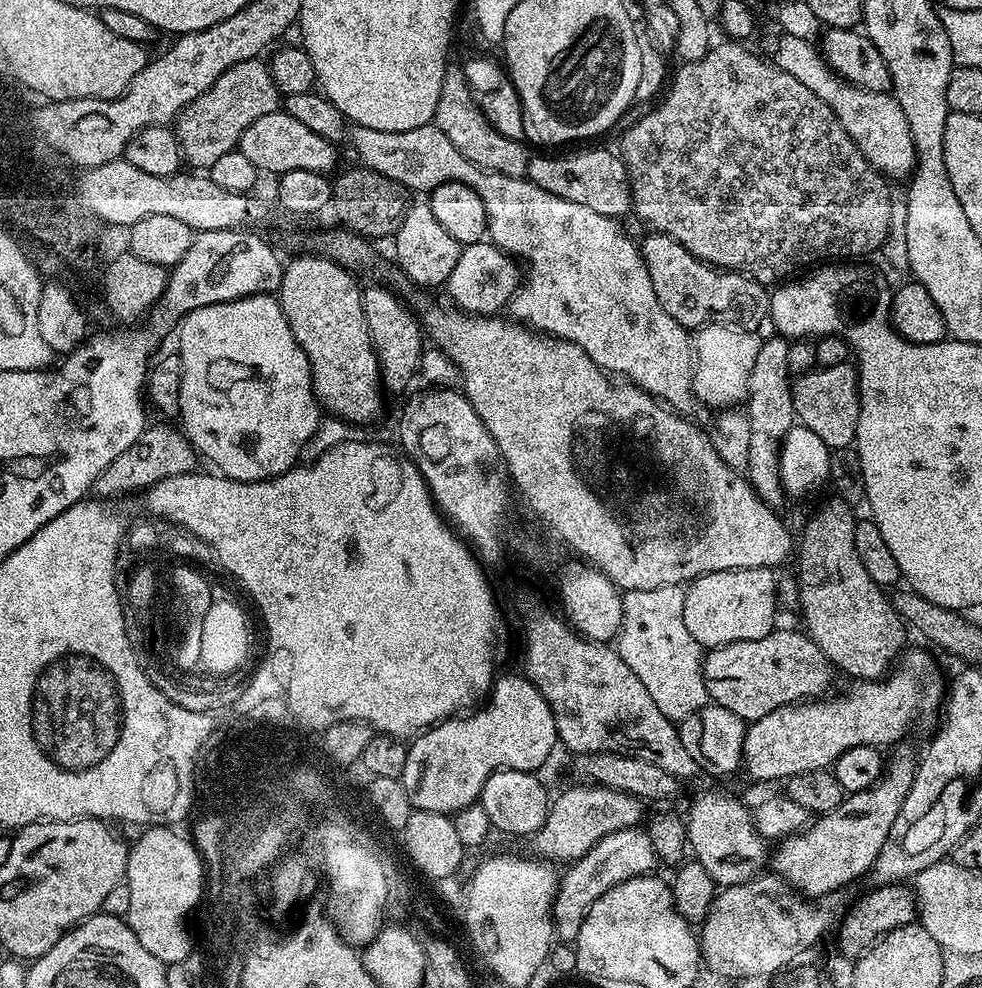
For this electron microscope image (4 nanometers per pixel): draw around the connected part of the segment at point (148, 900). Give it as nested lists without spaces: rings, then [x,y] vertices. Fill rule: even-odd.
[[[148,826],[128,849],[126,883],[130,886],[130,910],[126,917],[130,930],[164,965],[181,964],[192,952],[188,915],[206,892],[206,869],[196,845],[172,826]]]

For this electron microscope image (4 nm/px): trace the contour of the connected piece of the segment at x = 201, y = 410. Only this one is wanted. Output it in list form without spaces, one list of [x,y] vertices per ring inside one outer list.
[[[261,294],[259,296],[243,296],[230,302],[218,302],[214,306],[195,308],[193,312],[187,312],[179,321],[179,332],[180,349],[178,349],[178,355],[182,366],[182,390],[180,391],[180,415],[178,420],[182,425],[184,435],[188,437],[197,453],[203,459],[205,456],[216,467],[213,469],[219,475],[242,482],[271,480],[272,477],[280,476],[291,468],[297,467],[304,445],[316,433],[322,423],[322,409],[316,399],[316,392],[312,389],[312,367],[308,361],[308,355],[304,353],[302,346],[298,346],[298,342],[288,325],[288,320],[282,314],[279,299],[272,294]]]

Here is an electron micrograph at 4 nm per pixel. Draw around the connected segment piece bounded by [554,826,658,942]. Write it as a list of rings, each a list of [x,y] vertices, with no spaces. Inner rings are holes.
[[[643,827],[623,828],[614,834],[606,834],[581,860],[573,860],[558,880],[554,897],[554,932],[561,941],[575,941],[578,930],[590,914],[590,908],[611,888],[635,876],[646,876],[657,871],[658,859],[654,846]]]

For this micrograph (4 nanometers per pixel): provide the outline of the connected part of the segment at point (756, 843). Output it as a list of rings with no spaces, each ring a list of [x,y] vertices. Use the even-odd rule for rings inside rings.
[[[700,792],[692,800],[688,816],[687,847],[692,856],[696,855],[693,856],[695,863],[706,866],[706,874],[710,874],[721,889],[746,884],[765,871],[764,859],[767,856],[769,859],[769,845],[760,835],[750,808],[738,797],[724,792]]]

